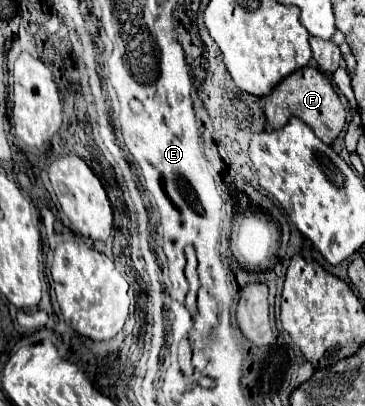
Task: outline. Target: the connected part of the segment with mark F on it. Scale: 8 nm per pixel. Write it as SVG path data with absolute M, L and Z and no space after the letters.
M306 66L284 78L282 84L278 84L276 90L264 98L264 114L268 124L276 130L282 128L292 116L296 116L302 122L306 122L324 144L332 144L346 124L346 110L338 94L334 92L330 80L324 74L320 74L314 66Z

